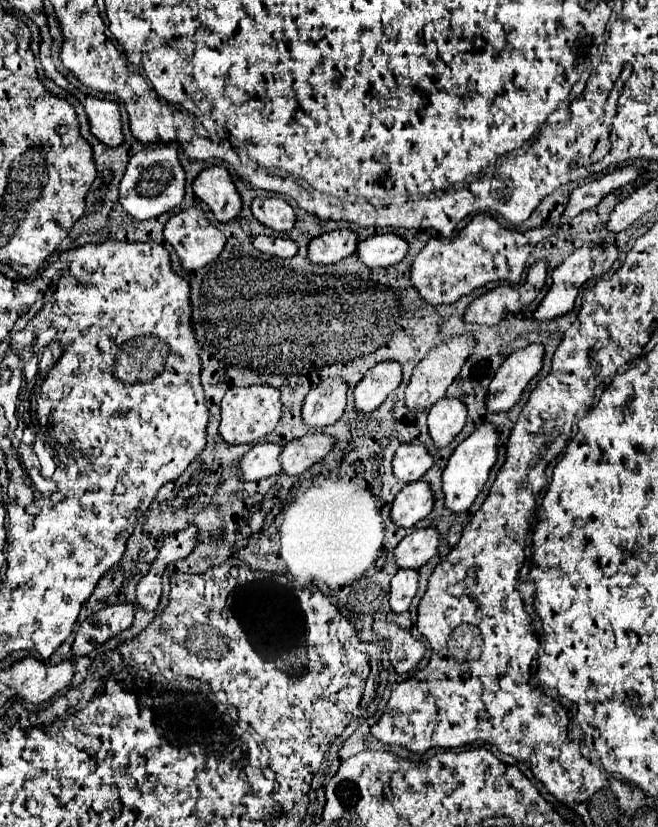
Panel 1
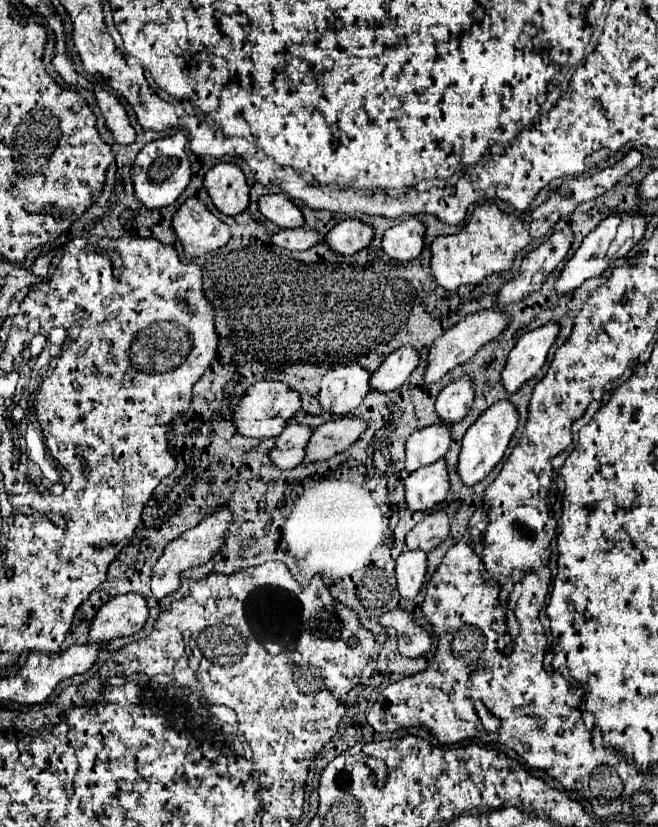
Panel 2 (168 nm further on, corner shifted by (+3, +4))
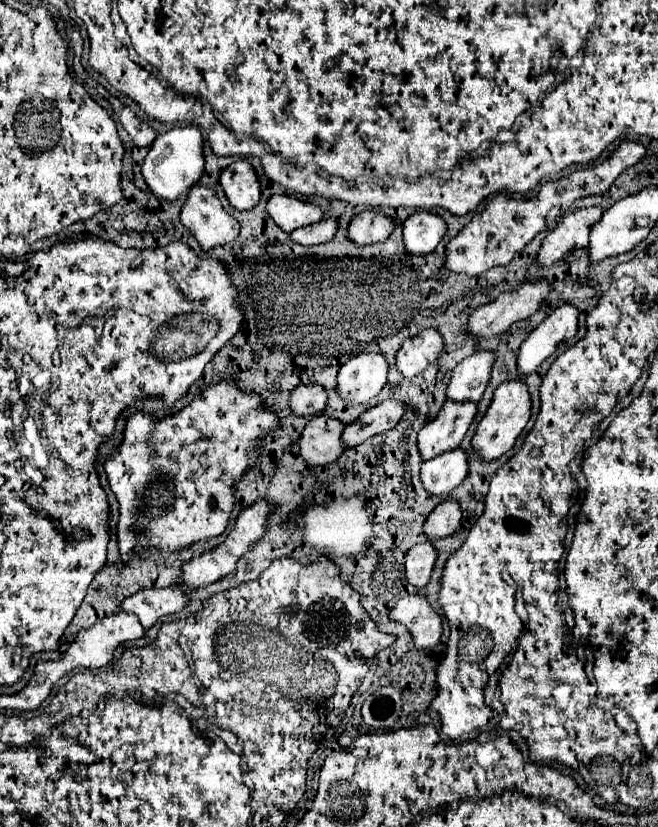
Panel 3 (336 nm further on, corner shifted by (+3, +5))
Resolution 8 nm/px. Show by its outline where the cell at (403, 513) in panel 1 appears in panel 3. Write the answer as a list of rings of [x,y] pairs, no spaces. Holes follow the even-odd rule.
[[[460,447],[440,453],[422,463],[422,483],[428,493],[444,495],[458,487],[468,475],[468,453]]]

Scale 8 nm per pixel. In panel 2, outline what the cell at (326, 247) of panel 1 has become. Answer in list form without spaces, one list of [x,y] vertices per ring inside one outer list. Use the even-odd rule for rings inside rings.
[[[360,220],[338,222],[326,236],[324,244],[336,254],[354,254],[362,250],[374,236],[374,230]]]

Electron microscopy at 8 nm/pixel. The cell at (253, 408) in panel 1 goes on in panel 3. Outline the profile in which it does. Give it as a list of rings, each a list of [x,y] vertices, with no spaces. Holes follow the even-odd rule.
[[[300,385],[292,391],[290,403],[296,415],[320,415],[326,409],[328,393],[322,385]]]

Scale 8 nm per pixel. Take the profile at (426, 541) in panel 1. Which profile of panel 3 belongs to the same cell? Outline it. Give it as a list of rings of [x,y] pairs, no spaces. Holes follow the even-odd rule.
[[[446,499],[434,507],[434,511],[428,515],[424,523],[424,533],[432,539],[442,539],[450,537],[456,527],[460,525],[462,511],[456,499]]]

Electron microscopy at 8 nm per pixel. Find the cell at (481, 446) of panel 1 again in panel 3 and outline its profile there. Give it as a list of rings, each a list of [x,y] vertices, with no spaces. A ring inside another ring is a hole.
[[[514,379],[514,381],[502,383],[494,391],[494,399],[492,399],[486,415],[478,423],[476,435],[472,439],[472,445],[480,453],[480,457],[486,461],[492,461],[492,459],[498,459],[500,455],[504,455],[508,449],[512,449],[514,441],[518,439],[518,435],[522,433],[522,429],[526,427],[526,423],[530,419],[530,409],[532,409],[532,399],[528,393],[528,385],[524,381]]]

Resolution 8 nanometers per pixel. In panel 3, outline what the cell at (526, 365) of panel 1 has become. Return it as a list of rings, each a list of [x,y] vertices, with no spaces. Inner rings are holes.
[[[570,303],[556,307],[522,343],[518,355],[520,375],[534,373],[562,341],[568,341],[578,331],[578,309]]]

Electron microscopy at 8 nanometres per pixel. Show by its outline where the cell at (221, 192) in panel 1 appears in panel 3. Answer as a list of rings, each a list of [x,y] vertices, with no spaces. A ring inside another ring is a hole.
[[[248,161],[228,165],[220,175],[220,185],[232,207],[246,211],[260,201],[260,181]]]

